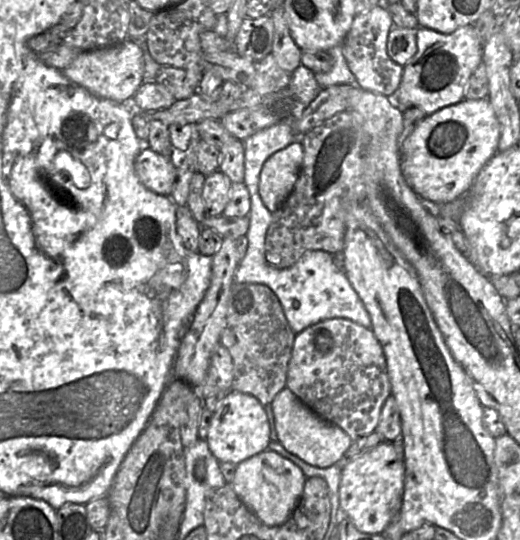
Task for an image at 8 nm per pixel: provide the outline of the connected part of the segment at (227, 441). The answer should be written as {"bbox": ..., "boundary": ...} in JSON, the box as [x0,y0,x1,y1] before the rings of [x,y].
{"bbox":[206,390,270,465],"boundary":[[[229,390],[213,411],[206,442],[219,462],[235,465],[268,450],[270,426],[264,406],[249,394]]]}

